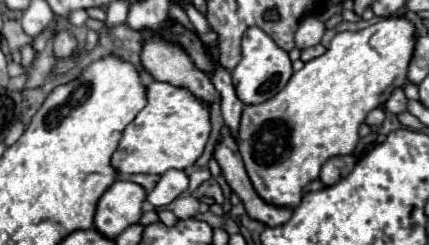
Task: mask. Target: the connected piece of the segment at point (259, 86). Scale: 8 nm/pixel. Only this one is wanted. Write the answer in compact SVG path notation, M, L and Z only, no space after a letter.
M250 27L244 37L248 37L248 45L242 47L242 61L232 71L234 75L234 87L238 89L238 97L246 105L264 103L270 97L274 97L292 77L292 61L284 49L280 49L262 29Z

